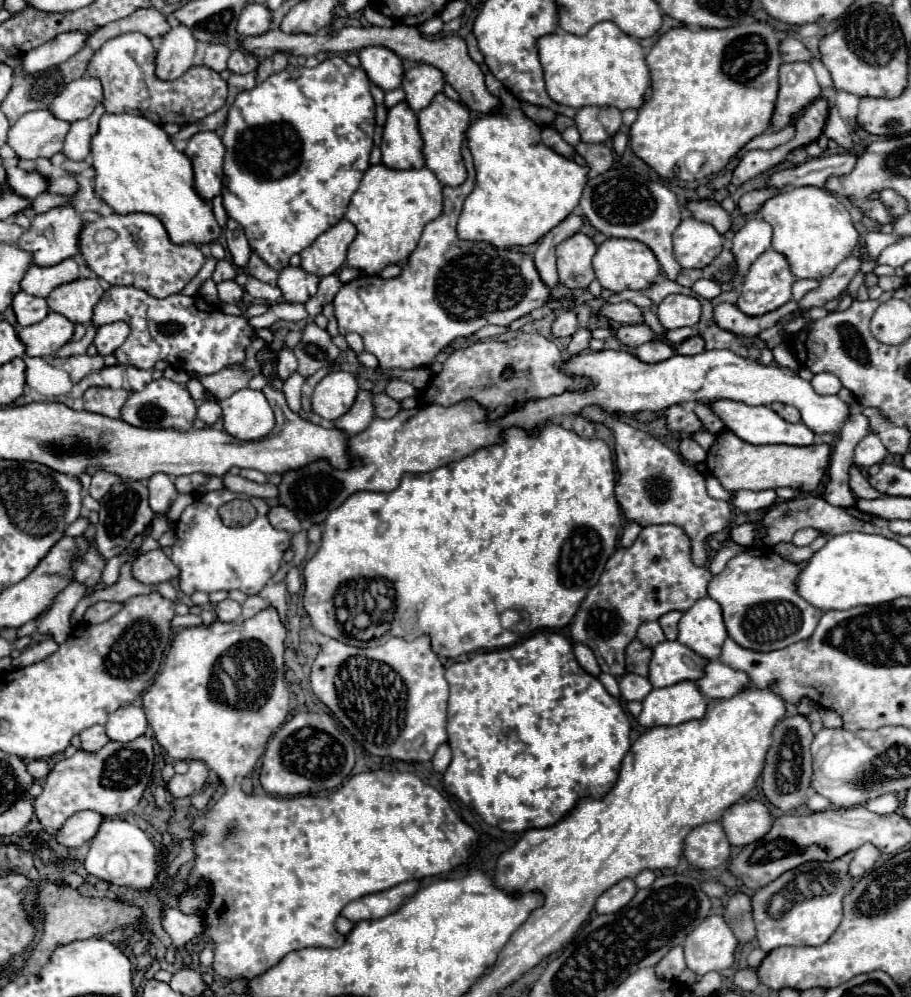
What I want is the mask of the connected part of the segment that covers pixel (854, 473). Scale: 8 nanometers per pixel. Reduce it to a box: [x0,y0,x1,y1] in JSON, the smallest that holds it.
[850,465,884,499]

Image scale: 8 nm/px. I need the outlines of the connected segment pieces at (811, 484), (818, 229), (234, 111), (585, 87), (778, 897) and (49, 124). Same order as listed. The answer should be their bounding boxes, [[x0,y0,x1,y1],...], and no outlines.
[[706,429,830,493],[760,187,858,279],[222,57,374,271],[536,21,650,109],[752,853,854,951],[8,111,70,159]]

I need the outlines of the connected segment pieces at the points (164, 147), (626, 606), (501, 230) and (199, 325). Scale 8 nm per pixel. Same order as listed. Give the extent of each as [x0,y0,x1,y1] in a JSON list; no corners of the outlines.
[[90,113,220,243],[572,525,712,677],[458,89,588,249],[92,287,252,375]]

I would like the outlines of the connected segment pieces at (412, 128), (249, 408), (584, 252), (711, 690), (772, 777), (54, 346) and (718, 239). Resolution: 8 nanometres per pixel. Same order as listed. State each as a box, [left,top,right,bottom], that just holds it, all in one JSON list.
[[380,101,424,169],[218,389,274,441],[556,233,596,289],[696,661,750,699],[762,715,814,811],[18,313,72,357],[674,217,722,269]]

